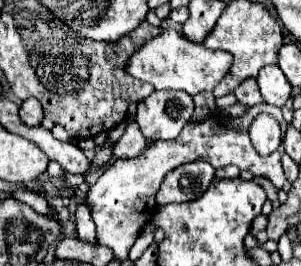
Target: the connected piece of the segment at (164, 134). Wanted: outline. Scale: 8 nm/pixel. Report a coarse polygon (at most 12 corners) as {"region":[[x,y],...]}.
{"region":[[156,90],[138,102],[148,142],[172,140],[192,118],[182,90]]}

